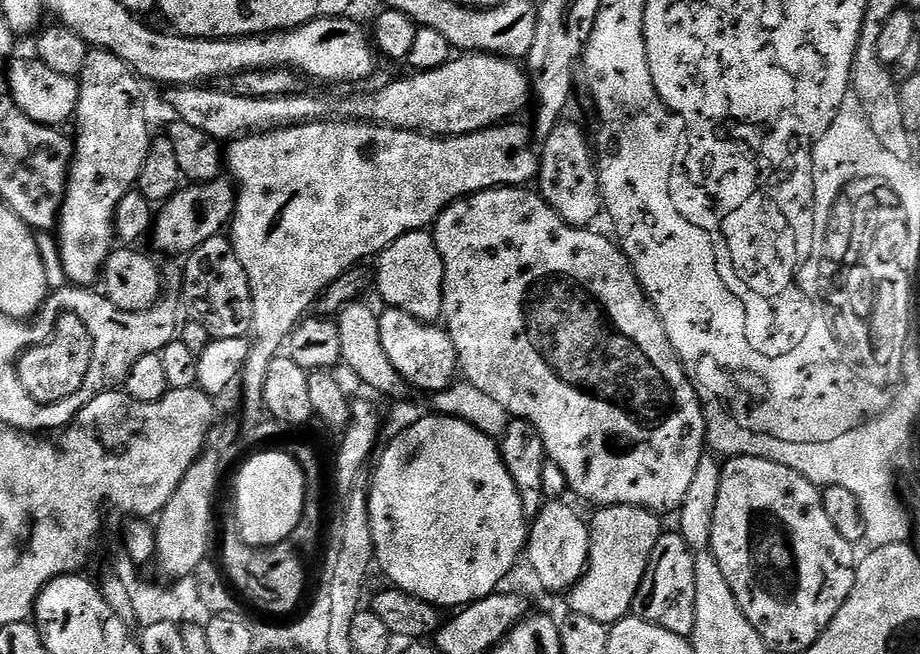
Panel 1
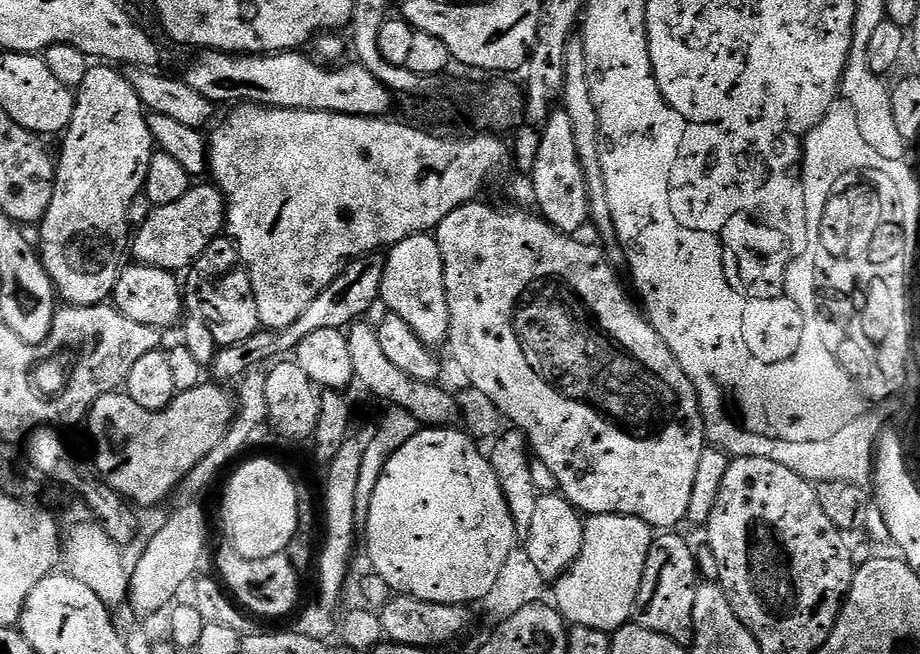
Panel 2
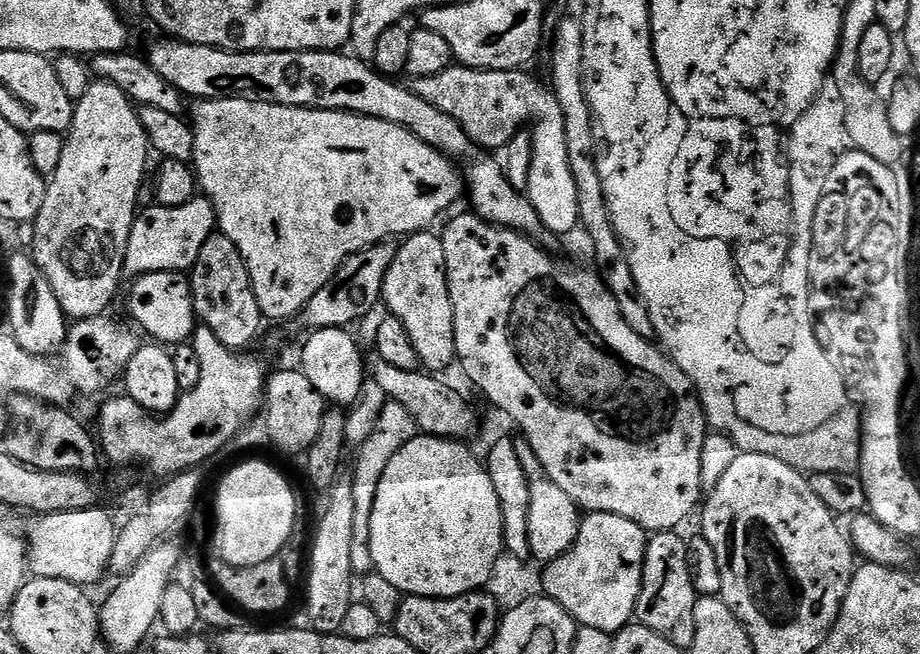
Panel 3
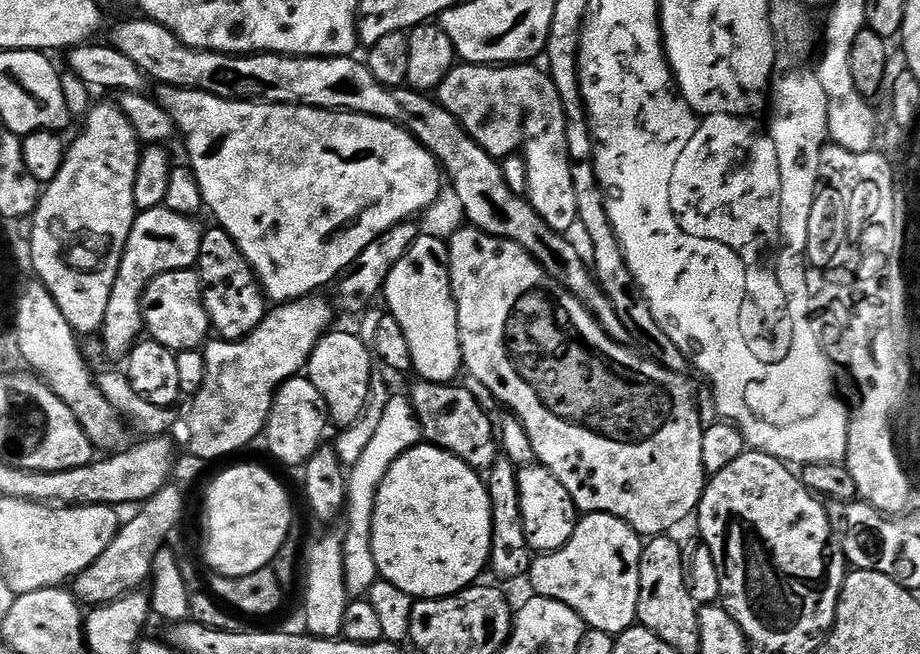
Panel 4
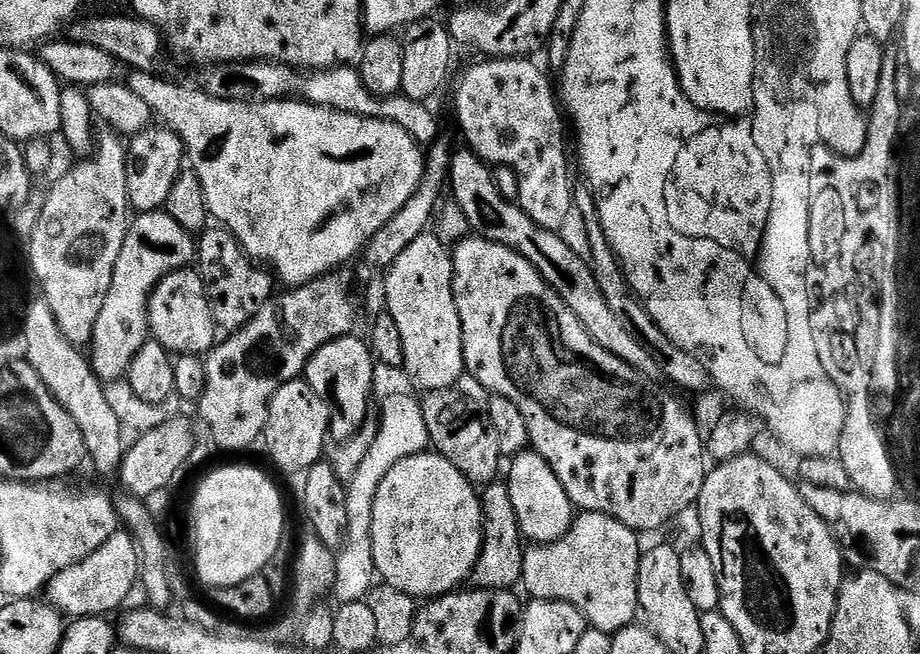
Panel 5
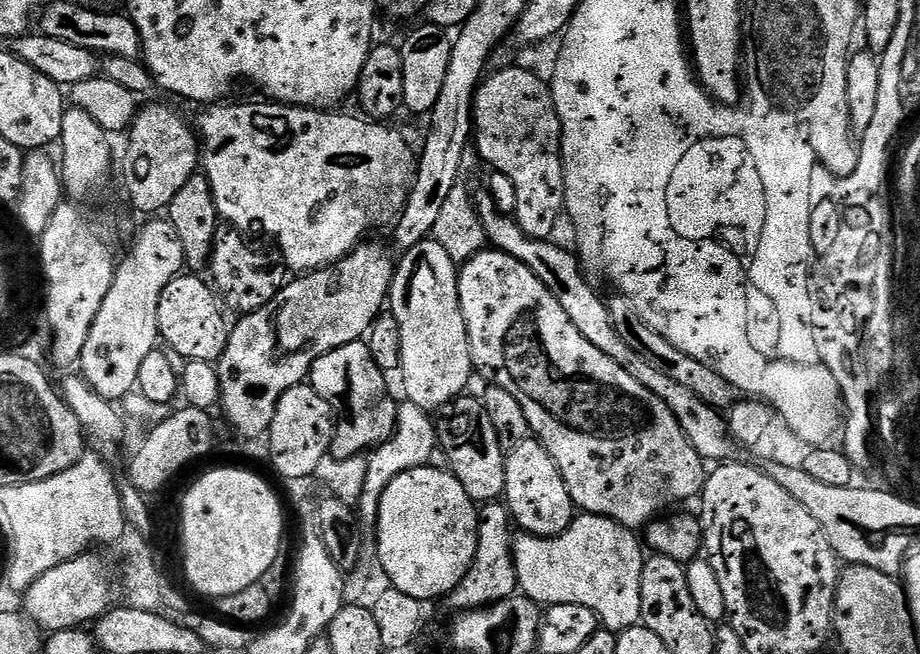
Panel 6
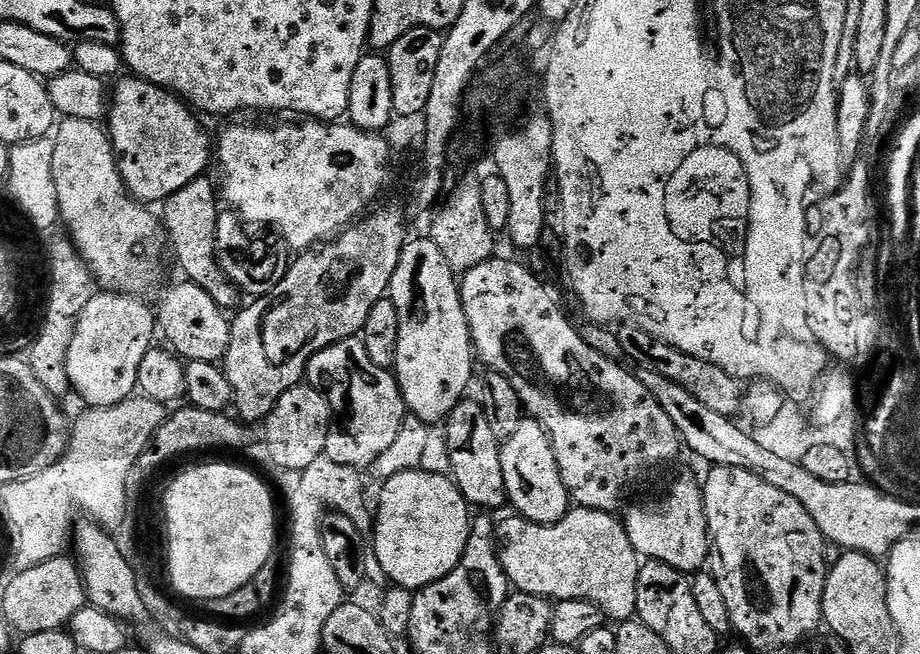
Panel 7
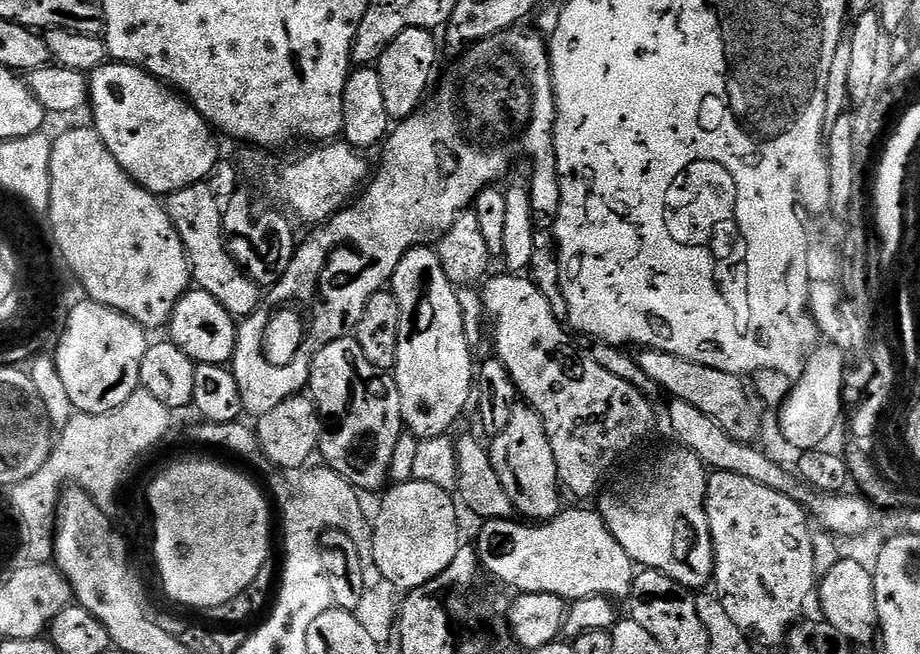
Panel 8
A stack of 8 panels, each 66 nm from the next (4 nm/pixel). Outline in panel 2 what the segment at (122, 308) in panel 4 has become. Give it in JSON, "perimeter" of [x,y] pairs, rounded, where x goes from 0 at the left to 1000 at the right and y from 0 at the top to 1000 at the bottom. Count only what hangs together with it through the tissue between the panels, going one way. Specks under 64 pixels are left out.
{"perimeter":[[[229,278],[223,281],[214,280],[205,287],[202,297],[198,297],[198,303],[193,303],[193,309],[185,309],[185,315],[176,315],[175,318],[166,317],[165,326],[158,333],[152,343],[152,350],[147,350],[146,359],[141,367],[141,385],[145,385],[147,396],[154,404],[162,404],[168,410],[179,410],[182,416],[188,419],[195,417],[195,410],[204,413],[209,408],[215,393],[232,365],[238,362],[246,349],[246,313],[243,300],[239,295],[239,289]]]}

